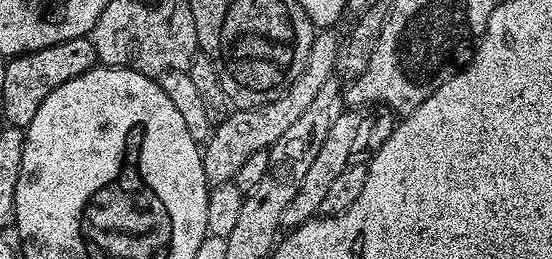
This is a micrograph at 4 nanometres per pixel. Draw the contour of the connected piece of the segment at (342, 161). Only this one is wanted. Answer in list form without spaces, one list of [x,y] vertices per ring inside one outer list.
[[[386,105],[351,107],[344,111],[335,120],[333,127],[329,127],[329,135],[325,135],[325,143],[321,143],[321,151],[317,151],[317,159],[313,159],[305,180],[301,182],[301,191],[297,191],[297,195],[293,195],[292,201],[285,206],[285,212],[281,214],[282,228],[287,231],[296,229],[316,216],[321,202],[325,200],[325,191],[329,191],[333,179],[337,179],[341,171],[349,171],[349,167],[367,165],[376,151],[383,146],[385,139],[389,139],[396,124],[396,114],[392,113]]]

